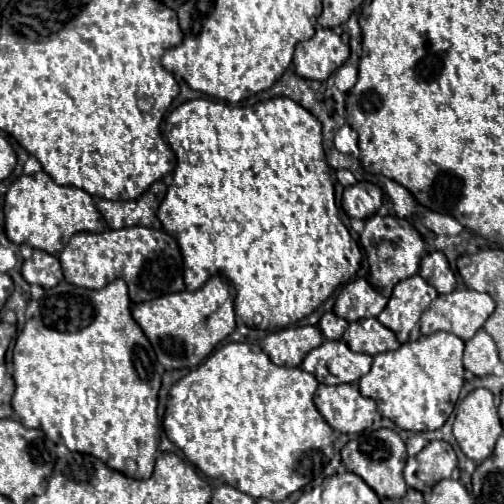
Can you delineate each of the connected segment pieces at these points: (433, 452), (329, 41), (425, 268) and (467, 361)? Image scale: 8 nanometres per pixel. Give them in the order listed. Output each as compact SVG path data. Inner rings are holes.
M433 440L417 456L407 458L403 474L409 488L429 492L439 480L451 478L455 466L455 450L443 440Z
M317 28L315 36L299 42L293 54L295 74L307 80L327 80L349 58L349 46L331 30Z
M429 252L419 266L419 276L425 278L439 294L449 294L455 288L455 274L449 268L449 262L443 252Z
M483 328L471 340L465 342L463 355L465 370L473 372L478 377L487 376L487 374L493 374L493 368L497 362L499 362L497 346Z

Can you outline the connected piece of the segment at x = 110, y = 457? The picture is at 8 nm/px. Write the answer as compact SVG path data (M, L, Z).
M117 278L101 290L87 290L63 280L41 300L31 300L25 316L27 322L13 348L14 415L23 426L43 430L51 442L65 444L71 452L91 454L129 478L147 480L160 453L157 406L165 370L157 364L149 340L131 316L127 284Z

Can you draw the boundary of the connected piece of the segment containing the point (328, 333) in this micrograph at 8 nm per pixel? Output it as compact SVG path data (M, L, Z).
M333 312L323 314L323 318L319 320L319 328L321 328L321 332L323 332L323 336L327 340L341 340L343 332L347 330L347 326L349 326L349 322L343 320L343 318L339 318Z

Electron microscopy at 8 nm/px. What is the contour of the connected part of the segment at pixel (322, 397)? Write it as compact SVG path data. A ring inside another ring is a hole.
M319 384L313 402L325 422L337 432L357 434L373 424L375 402L361 396L355 384Z

